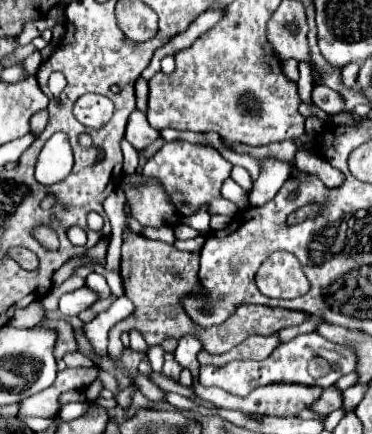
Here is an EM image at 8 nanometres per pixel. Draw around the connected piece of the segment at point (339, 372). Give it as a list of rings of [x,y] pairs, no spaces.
[[[316,332],[300,334],[294,340],[280,344],[266,360],[236,360],[226,366],[200,366],[200,384],[218,386],[234,396],[248,396],[252,390],[268,384],[302,384],[328,388],[338,378],[350,374],[356,366],[356,356],[346,346],[328,342]]]

